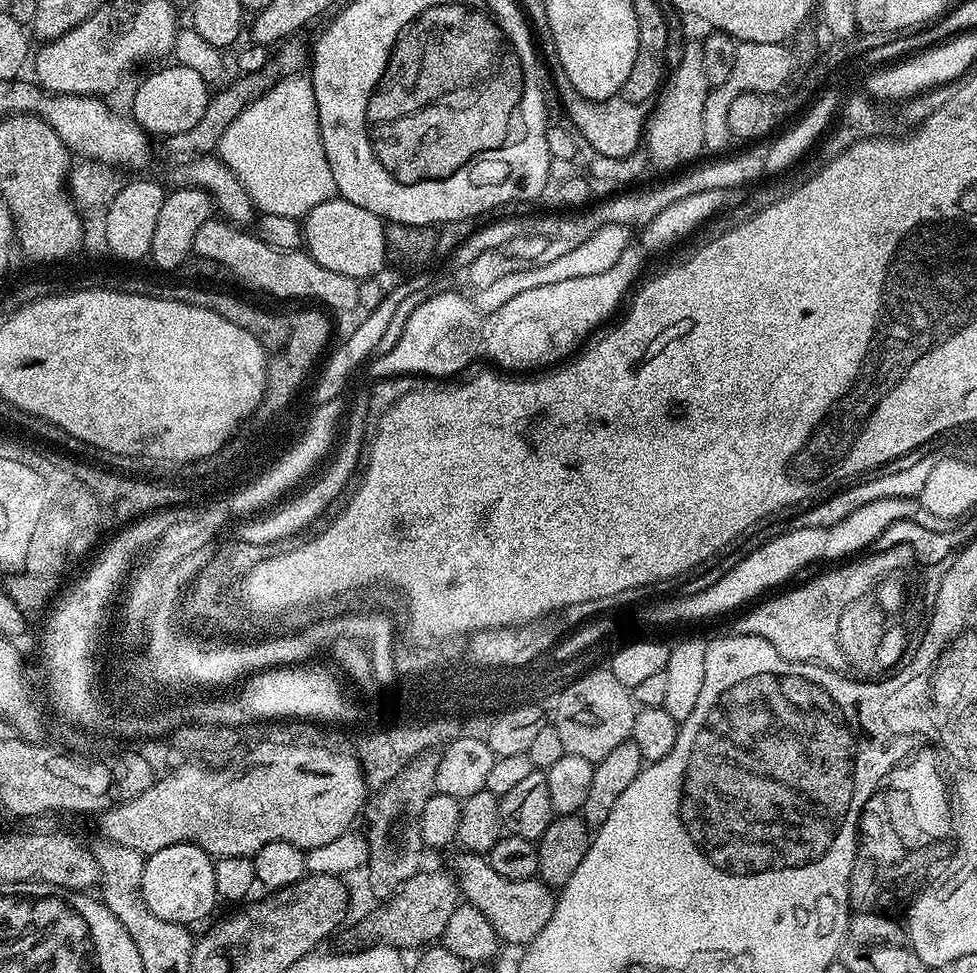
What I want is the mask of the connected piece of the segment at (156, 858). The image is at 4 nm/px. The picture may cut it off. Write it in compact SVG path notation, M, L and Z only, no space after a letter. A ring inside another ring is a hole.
M175 844L151 853L144 861L140 895L149 910L166 922L192 926L195 920L206 919L218 904L213 857L193 844Z

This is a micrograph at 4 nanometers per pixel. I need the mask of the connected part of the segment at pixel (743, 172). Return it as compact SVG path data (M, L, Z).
M748 150L748 160L741 160L738 154L732 154L729 160L720 160L724 158L716 158L713 160L716 160L713 162L713 164L704 164L701 166L701 168L696 168L697 166L689 167L687 170L681 171L679 174L681 176L676 176L673 178L673 180L668 180L665 182L665 184L660 184L657 186L657 188L644 188L641 190L641 192L632 192L629 194L629 196L620 196L624 194L612 194L609 195L607 198L601 199L598 202L598 210L594 210L594 214L590 214L590 218L594 220L594 218L600 218L600 220L596 220L596 222L606 222L606 226L610 226L611 224L617 224L618 226L643 226L644 224L650 222L650 218L654 218L655 215L659 214L661 210L666 210L666 206L671 206L673 202L678 202L678 198L687 198L689 194L699 194L701 190L718 190L719 188L735 188L737 186L744 186L744 183L747 182L747 180L756 180L759 181L761 177L763 177L766 173L766 154L764 150L756 151L756 150Z

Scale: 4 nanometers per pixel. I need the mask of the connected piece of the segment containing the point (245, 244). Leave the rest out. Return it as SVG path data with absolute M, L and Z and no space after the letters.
M223 218L202 222L192 250L197 257L200 255L202 259L233 272L242 283L268 296L277 296L280 300L316 299L318 303L332 308L331 311L336 314L360 306L360 281L350 274L338 274L338 270L326 270L326 266L318 266L318 262L314 262L314 258L304 250L274 250L274 246L266 246L266 242L262 242L251 231L229 224Z

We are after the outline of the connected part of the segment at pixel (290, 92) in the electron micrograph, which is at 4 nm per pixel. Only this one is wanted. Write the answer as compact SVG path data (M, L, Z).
M304 74L277 79L263 96L256 97L248 107L243 108L238 118L230 122L226 134L222 134L218 158L240 179L240 184L250 194L253 205L266 214L300 220L310 210L314 210L314 206L337 195L334 174L330 174L330 162L326 162L326 150L322 146L314 86Z

